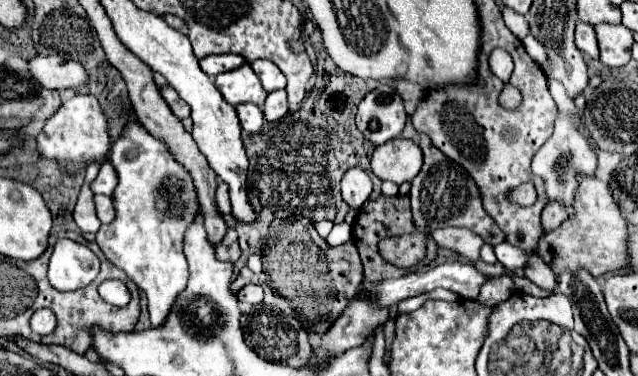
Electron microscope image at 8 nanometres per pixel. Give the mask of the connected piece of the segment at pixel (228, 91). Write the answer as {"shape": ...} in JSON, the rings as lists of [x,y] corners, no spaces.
{"shape":[[[244,63],[238,69],[218,75],[216,87],[222,93],[222,97],[234,107],[240,103],[246,103],[246,101],[252,101],[256,105],[264,105],[264,99],[268,95],[264,91],[264,87],[258,83],[258,77],[254,75],[254,71],[248,63]]]}

